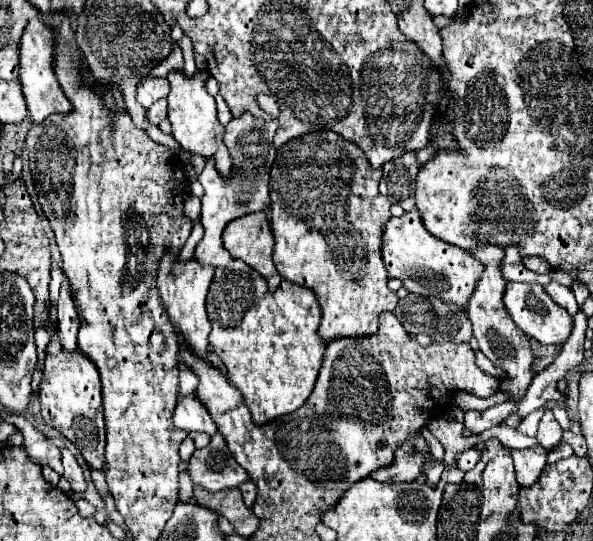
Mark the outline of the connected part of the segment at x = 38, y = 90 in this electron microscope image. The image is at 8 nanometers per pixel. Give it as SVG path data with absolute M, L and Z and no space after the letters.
M38 18L28 22L28 26L24 28L24 34L20 38L20 46L18 46L18 52L20 52L20 60L22 60L22 68L20 68L20 84L22 84L22 90L24 90L24 98L26 98L26 104L28 104L28 112L34 120L34 124L40 124L46 116L54 114L54 112L70 112L70 100L62 94L62 88L58 86L58 80L56 80L56 74L52 70L52 50L54 50L54 44L52 44L52 32L50 28L46 28Z

